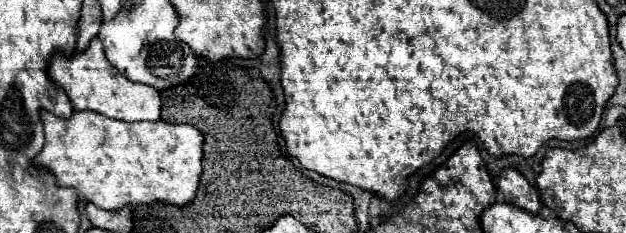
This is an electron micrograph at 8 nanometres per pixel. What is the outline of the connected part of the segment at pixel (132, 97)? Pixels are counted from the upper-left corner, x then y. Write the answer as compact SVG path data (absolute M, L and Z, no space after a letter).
M98 37L92 39L90 47L82 53L74 51L72 55L64 55L64 53L54 55L50 61L48 73L66 91L76 111L90 109L122 121L158 121L160 119L160 91L154 87L124 79L124 75L120 75L116 67L112 67L108 59L104 59L104 49Z

